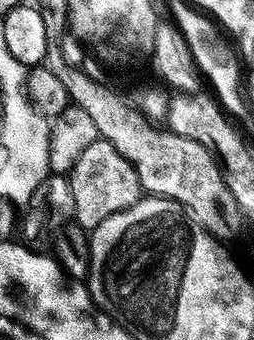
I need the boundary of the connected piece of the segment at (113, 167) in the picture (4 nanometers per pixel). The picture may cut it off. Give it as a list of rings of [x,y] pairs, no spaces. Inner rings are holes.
[[[98,137],[83,149],[79,161],[75,161],[67,176],[71,185],[71,197],[75,197],[75,222],[86,229],[98,227],[111,213],[119,213],[142,198],[143,190],[133,163],[115,149],[114,145]]]

